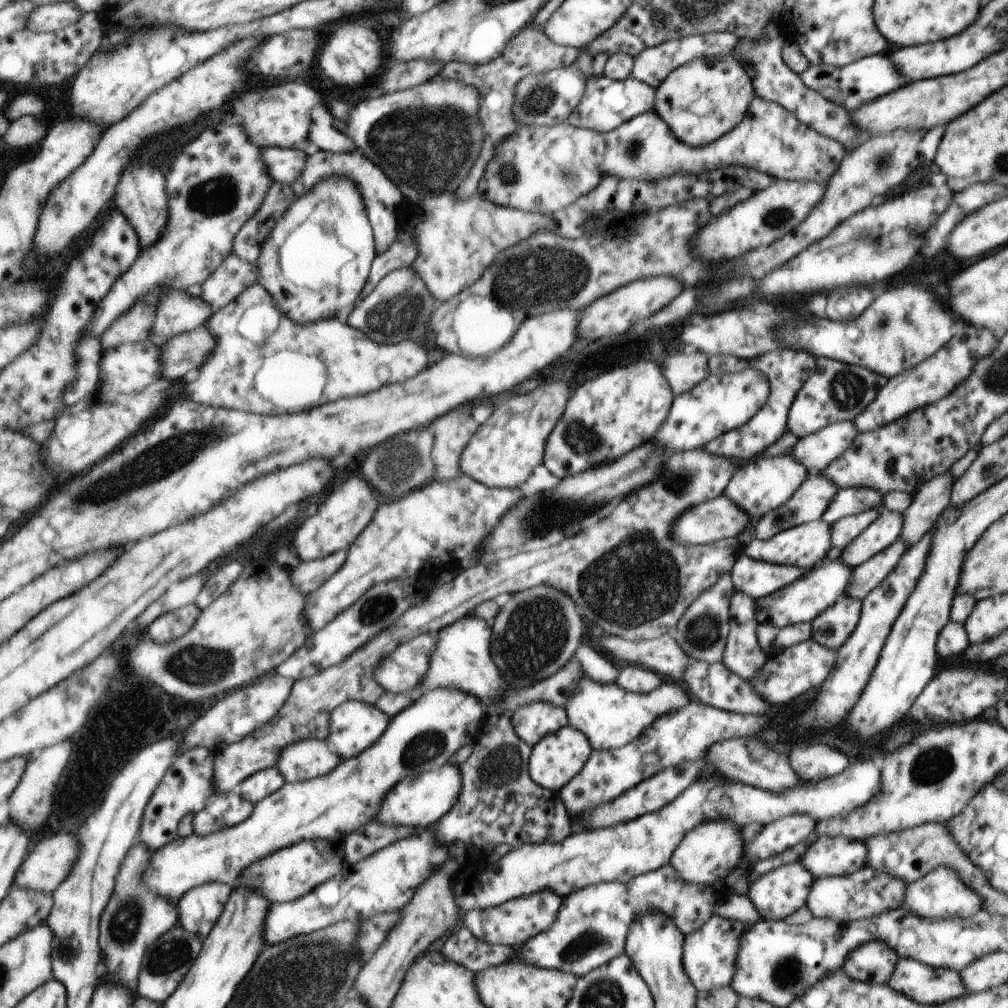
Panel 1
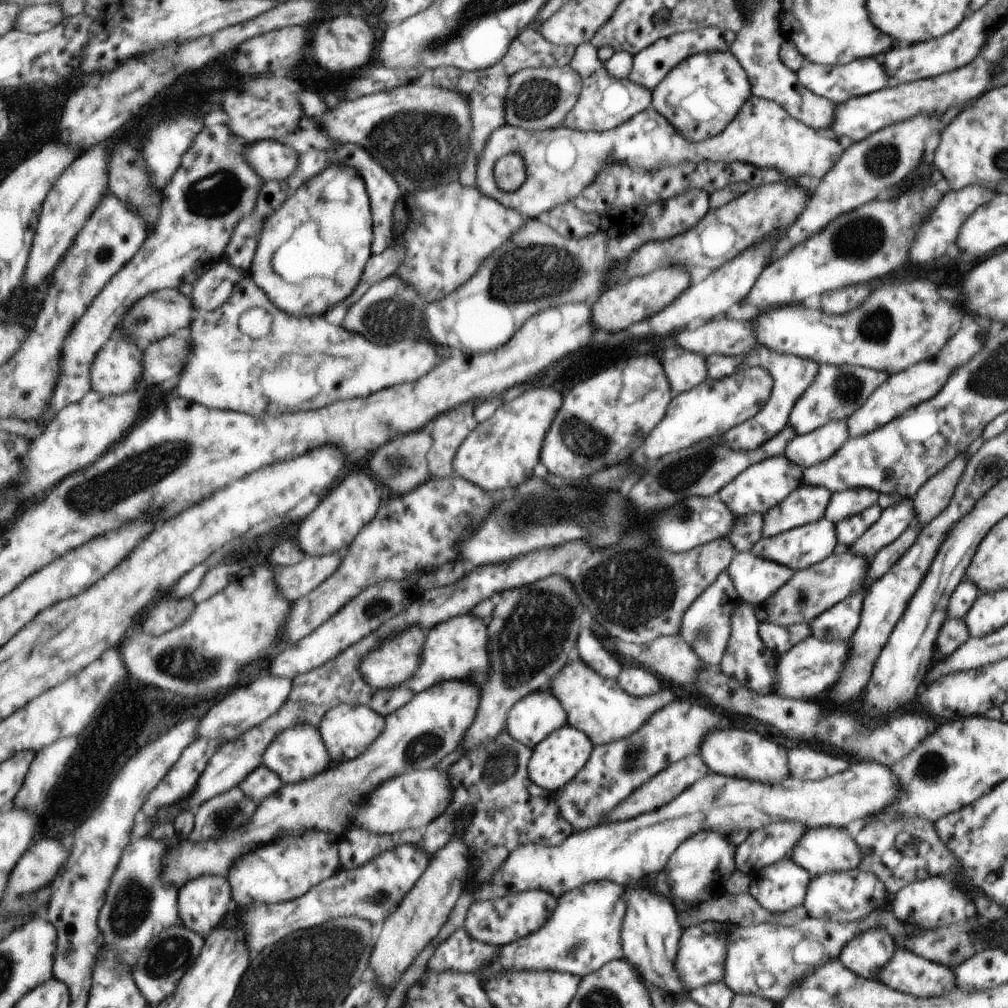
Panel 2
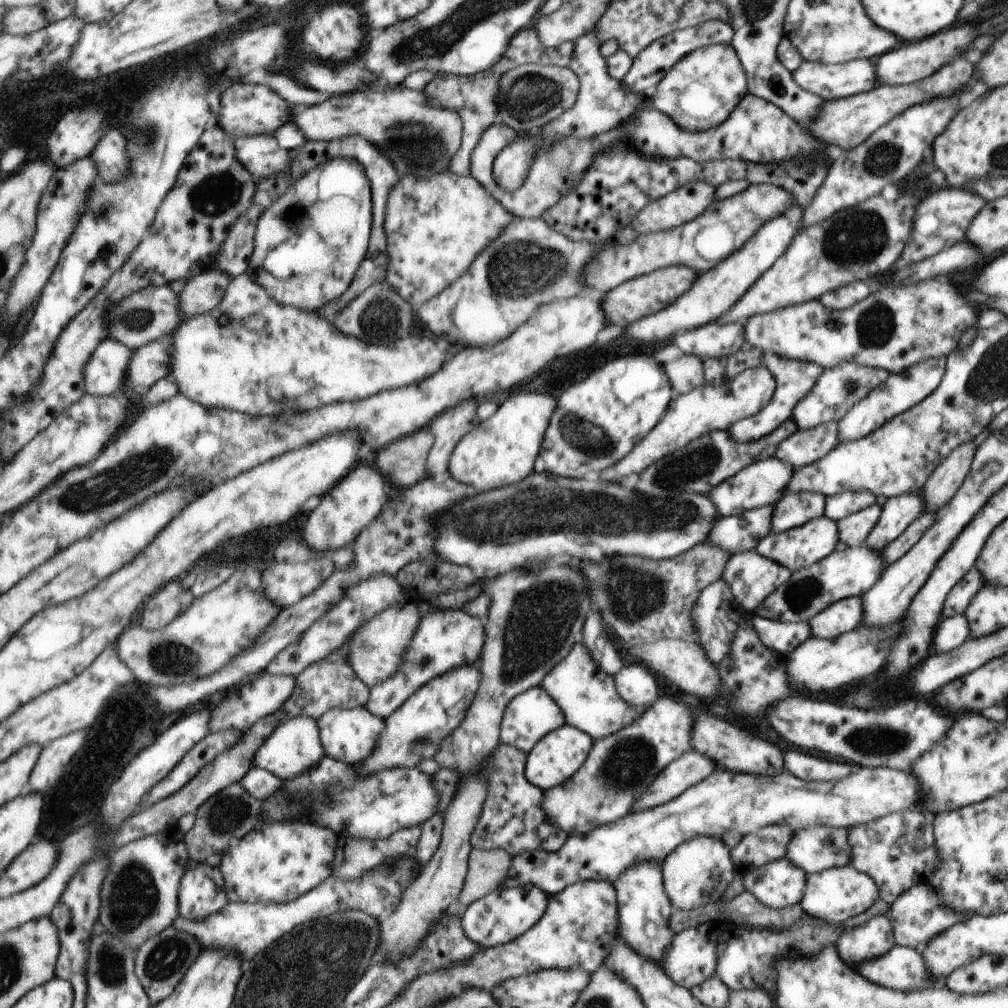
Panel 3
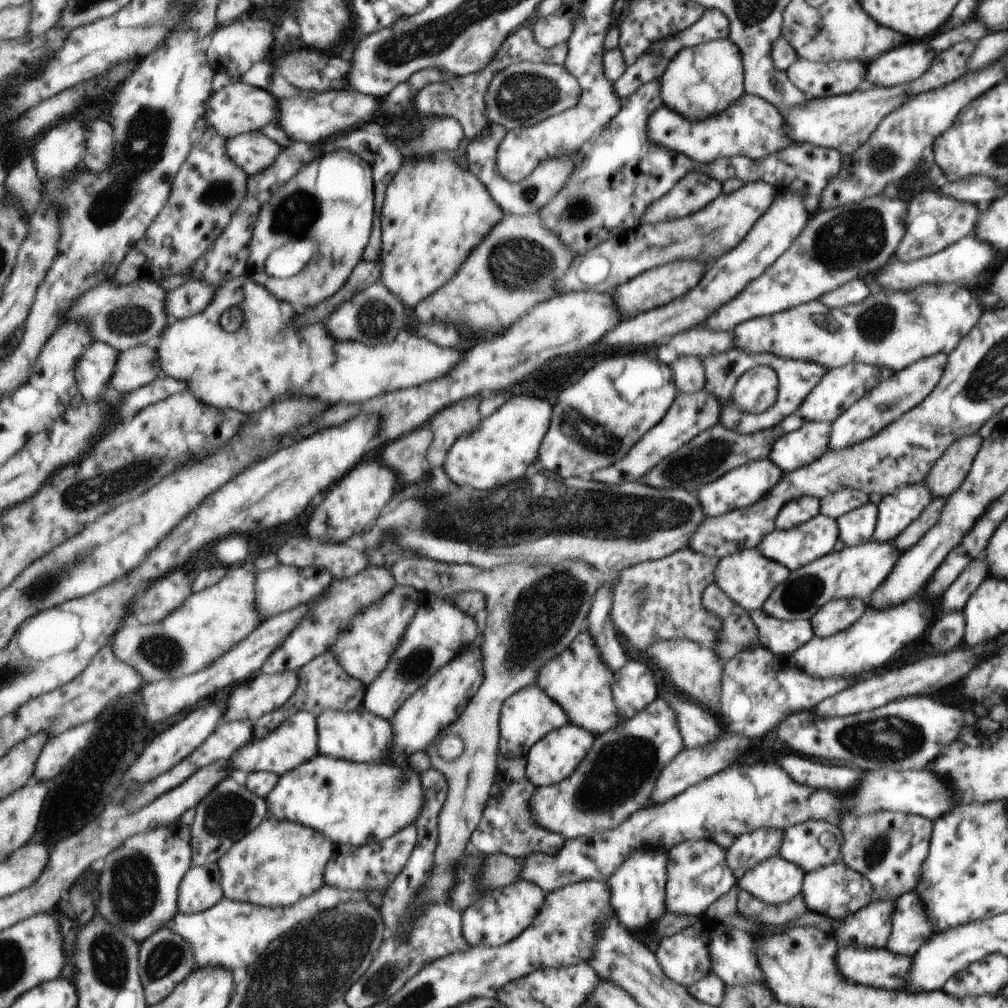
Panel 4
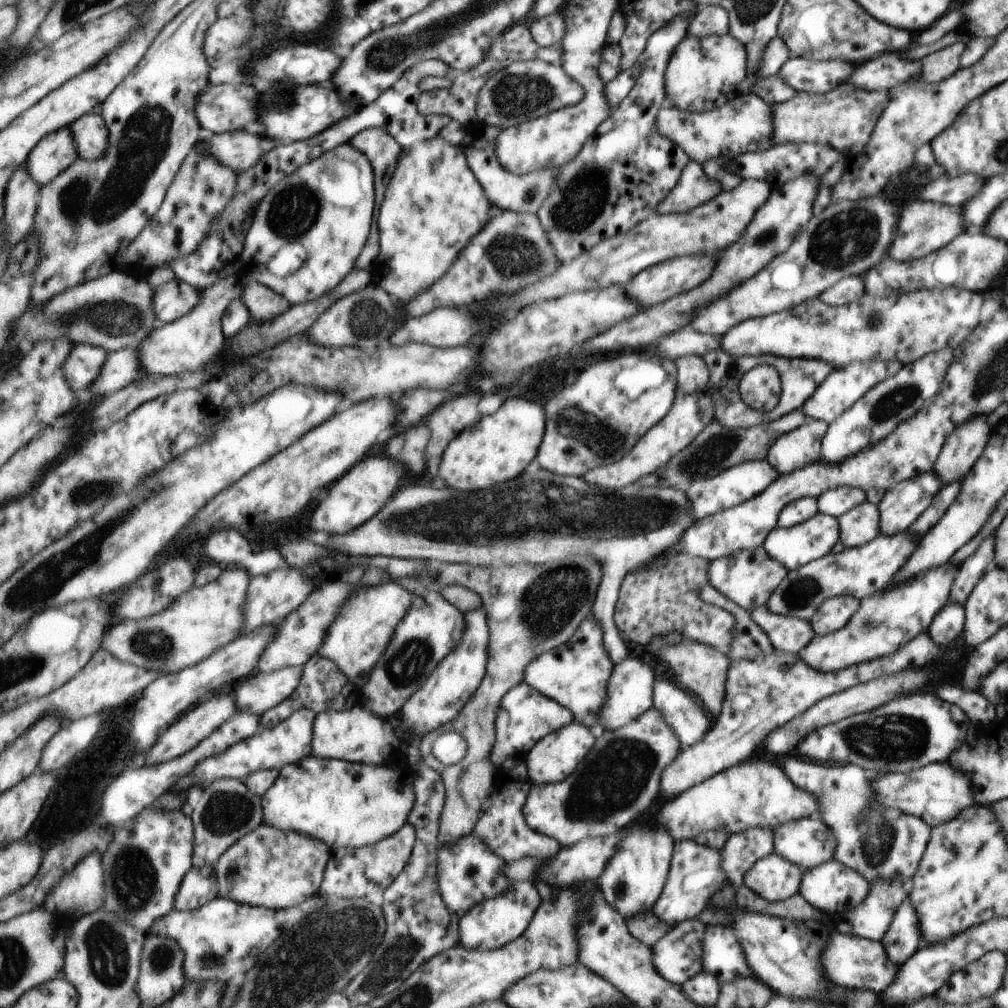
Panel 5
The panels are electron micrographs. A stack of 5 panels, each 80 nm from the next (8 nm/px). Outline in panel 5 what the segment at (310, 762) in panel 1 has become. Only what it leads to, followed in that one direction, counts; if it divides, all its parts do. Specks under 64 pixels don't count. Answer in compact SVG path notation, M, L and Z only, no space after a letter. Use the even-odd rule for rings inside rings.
M301 708L296 710L281 724L266 728L257 736L239 741L218 757L204 760L199 766L196 766L196 769L189 776L181 779L178 786L171 791L188 793L193 786L203 788L207 783L222 778L239 779L245 783L250 774L258 770L281 770L290 764L297 764L301 759L313 754L315 722L317 722L317 714L313 709Z

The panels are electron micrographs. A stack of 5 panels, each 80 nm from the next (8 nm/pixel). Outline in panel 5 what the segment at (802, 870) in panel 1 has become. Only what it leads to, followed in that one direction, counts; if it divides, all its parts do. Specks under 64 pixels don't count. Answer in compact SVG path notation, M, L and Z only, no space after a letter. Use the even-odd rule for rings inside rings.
M774 852L750 866L742 878L743 886L766 901L785 901L793 897L802 878L799 868Z

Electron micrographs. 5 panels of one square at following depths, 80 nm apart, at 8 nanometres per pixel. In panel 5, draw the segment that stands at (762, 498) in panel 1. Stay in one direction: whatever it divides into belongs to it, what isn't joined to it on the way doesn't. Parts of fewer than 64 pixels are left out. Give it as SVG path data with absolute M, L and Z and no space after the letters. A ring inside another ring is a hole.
M764 458L760 461L739 463L730 469L718 472L711 478L691 481L688 489L685 491L686 497L690 500L690 513L694 520L722 513L735 505L741 505L745 501L749 501L750 498L757 497L758 494L769 488L778 477L778 471Z

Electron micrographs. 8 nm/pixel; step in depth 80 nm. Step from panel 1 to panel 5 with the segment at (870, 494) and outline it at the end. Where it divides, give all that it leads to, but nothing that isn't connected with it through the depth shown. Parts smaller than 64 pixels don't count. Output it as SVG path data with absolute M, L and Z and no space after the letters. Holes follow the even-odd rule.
M835 487L826 490L816 498L816 507L819 513L838 518L843 513L861 505L865 501L865 493L855 487Z

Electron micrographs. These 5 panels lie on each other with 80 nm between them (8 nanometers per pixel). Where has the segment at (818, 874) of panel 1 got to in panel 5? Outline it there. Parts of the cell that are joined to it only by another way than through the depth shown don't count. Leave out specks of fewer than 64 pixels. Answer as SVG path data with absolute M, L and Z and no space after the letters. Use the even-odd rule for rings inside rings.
M818 815L779 825L772 830L772 838L774 853L803 870L830 861L836 848L834 832Z

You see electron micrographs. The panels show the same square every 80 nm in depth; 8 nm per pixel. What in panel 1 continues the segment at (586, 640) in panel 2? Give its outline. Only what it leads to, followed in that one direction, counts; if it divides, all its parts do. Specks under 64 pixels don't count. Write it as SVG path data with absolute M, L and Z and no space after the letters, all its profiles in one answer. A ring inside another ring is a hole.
M585 643L579 645L578 649L575 650L575 660L580 664L582 672L593 682L613 683L618 675L617 668L613 667L605 655L599 654L586 645Z

